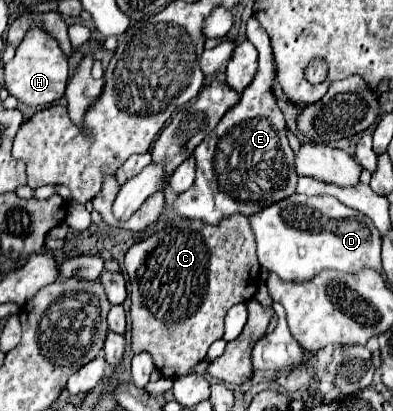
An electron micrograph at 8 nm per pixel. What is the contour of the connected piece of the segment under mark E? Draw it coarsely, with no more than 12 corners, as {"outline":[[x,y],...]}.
{"outline":[[271,43],[259,71],[195,149],[179,217],[219,223],[295,193],[293,151],[271,91]]}

